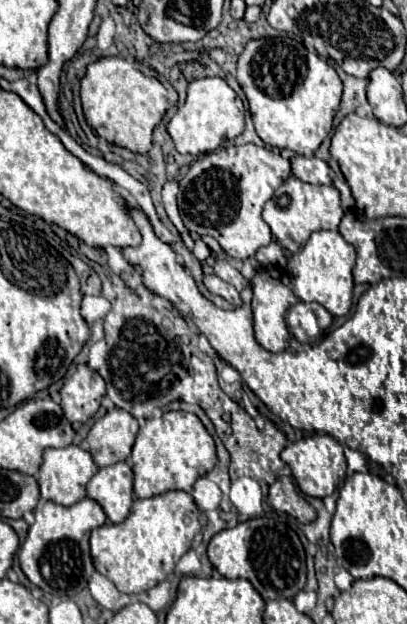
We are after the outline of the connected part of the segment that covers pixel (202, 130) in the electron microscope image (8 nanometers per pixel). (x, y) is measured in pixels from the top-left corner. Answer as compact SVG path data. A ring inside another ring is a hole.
M221 77L195 79L193 83L189 83L185 105L177 109L177 113L167 125L167 133L171 135L175 149L181 155L211 153L225 141L241 135L243 129L245 129L245 107L241 99L235 95L235 91Z

